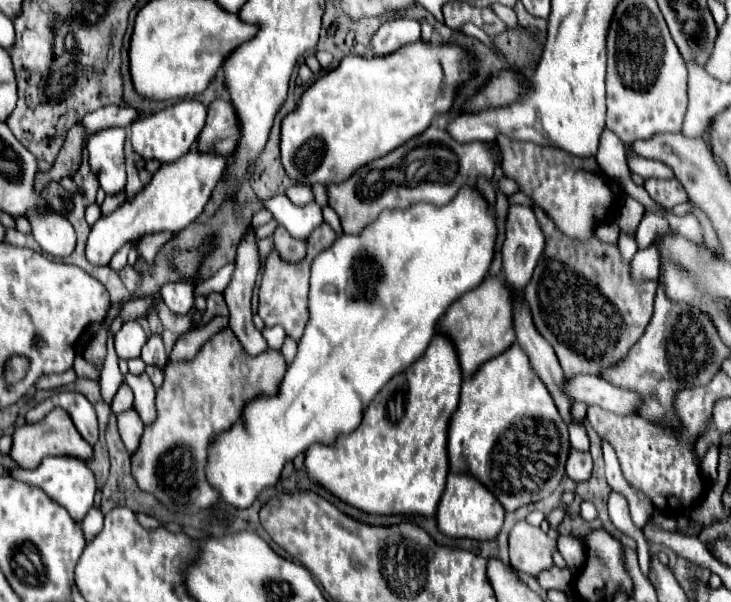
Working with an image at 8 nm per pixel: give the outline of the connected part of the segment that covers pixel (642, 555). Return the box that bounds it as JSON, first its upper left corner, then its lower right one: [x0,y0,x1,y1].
[608,492,650,576]

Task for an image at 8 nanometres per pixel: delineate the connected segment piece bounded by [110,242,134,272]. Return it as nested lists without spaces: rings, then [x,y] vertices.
[[[128,242],[128,244],[124,244],[114,256],[112,256],[112,260],[110,260],[110,268],[112,270],[122,270],[124,266],[126,266],[126,258],[128,258],[128,252],[130,252],[130,248],[132,248],[134,244],[132,242]]]

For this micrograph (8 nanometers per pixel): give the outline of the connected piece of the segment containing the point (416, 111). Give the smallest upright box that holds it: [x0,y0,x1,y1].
[282,40,476,184]

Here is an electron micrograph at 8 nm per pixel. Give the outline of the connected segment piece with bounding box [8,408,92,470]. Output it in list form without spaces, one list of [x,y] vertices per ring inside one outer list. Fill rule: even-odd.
[[[54,408],[52,412],[48,412],[40,422],[36,424],[24,424],[18,426],[12,434],[12,450],[8,452],[8,456],[26,470],[34,470],[42,458],[46,456],[72,456],[72,458],[80,458],[84,462],[92,460],[92,446],[88,446],[84,442],[84,438],[76,432],[68,412],[64,412],[62,408]]]

